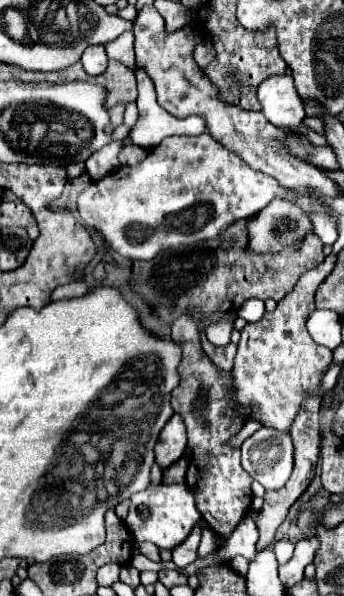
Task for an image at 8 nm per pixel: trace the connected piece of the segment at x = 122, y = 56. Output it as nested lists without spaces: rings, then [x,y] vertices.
[[[133,32],[121,34],[115,42],[107,44],[105,50],[107,50],[107,56],[109,56],[109,58],[123,62],[123,64],[125,64],[129,70],[133,70],[133,72],[137,70],[135,54],[133,54]]]

